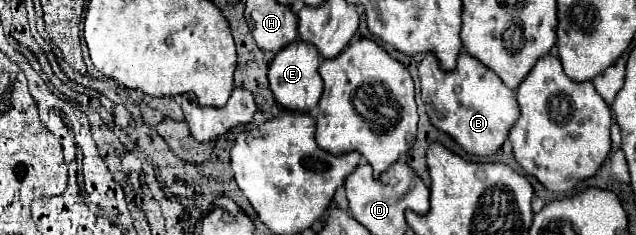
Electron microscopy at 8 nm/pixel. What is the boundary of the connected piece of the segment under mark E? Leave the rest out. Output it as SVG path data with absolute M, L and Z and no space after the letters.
M293 41L287 47L283 47L271 61L269 65L269 87L275 95L275 101L283 107L283 109L291 109L291 111L311 111L323 91L323 81L317 73L319 67L319 51L315 51L313 45L307 45L305 41Z

